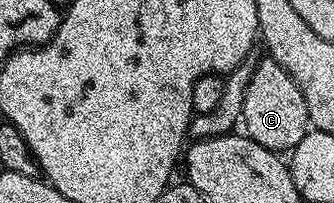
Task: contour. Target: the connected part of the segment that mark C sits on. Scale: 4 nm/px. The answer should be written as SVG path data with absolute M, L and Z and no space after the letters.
M263 56L256 64L256 72L252 72L252 80L248 80L240 126L249 141L255 142L261 149L275 152L293 150L311 129L304 92L300 92L296 80L292 80L292 76L288 76L288 72L284 72L284 68L280 68L272 57Z

